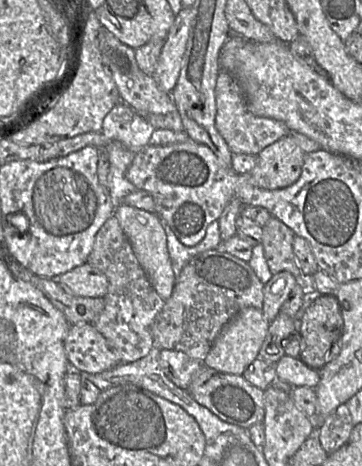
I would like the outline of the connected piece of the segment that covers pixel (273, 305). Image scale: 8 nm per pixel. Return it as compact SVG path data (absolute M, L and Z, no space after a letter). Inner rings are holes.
M287 271L274 274L264 284L264 298L262 313L270 323L276 318L291 290L298 282L298 278Z

